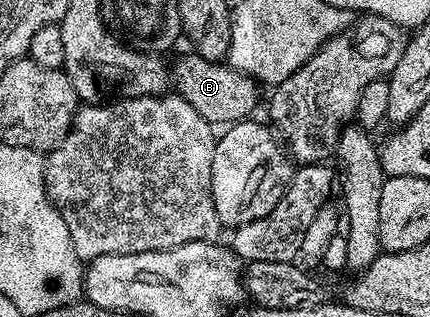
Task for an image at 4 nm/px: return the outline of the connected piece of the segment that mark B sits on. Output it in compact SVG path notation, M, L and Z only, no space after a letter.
M187 52L175 66L172 66L173 89L204 116L211 124L233 124L247 121L258 106L259 83L241 70L234 69L225 61L209 62L198 54Z

